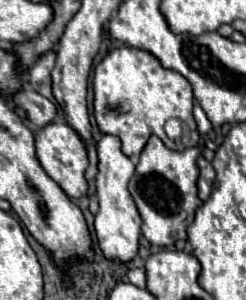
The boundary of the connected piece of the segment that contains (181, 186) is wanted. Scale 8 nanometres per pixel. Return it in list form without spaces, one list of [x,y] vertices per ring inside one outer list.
[[[150,137],[144,151],[140,153],[136,173],[132,175],[128,189],[142,215],[142,235],[152,245],[168,247],[174,245],[178,239],[186,239],[186,227],[194,221],[194,211],[202,203],[198,199],[196,189],[198,155],[200,155],[198,147],[186,149],[182,153],[170,151],[158,137]]]

